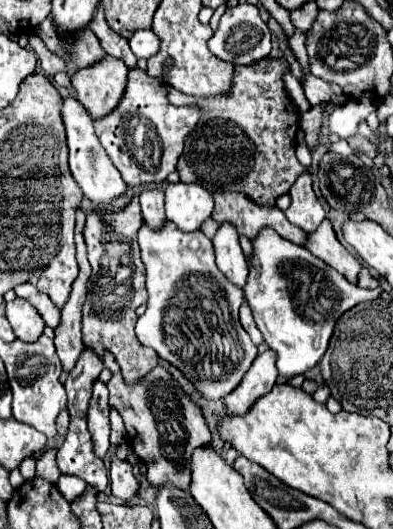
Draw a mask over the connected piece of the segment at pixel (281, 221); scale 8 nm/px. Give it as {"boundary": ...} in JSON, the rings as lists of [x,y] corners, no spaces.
{"boundary":[[[242,193],[214,195],[214,203],[212,219],[218,223],[232,223],[238,235],[244,235],[250,241],[254,241],[264,227],[272,227],[282,239],[302,247],[306,245],[306,231],[292,225],[278,207],[256,205]]]}

